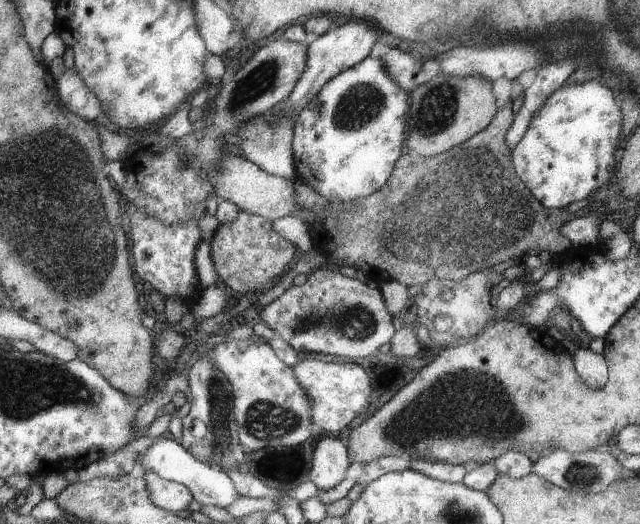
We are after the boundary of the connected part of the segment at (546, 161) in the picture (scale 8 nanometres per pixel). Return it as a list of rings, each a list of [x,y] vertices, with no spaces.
[[[595,80],[580,85],[569,84],[554,91],[530,121],[525,135],[511,150],[512,163],[517,177],[527,186],[531,195],[547,209],[564,208],[573,201],[585,199],[591,190],[603,189],[605,181],[611,179],[616,166],[615,143],[621,127],[621,113],[615,107],[615,99],[607,87]]]

